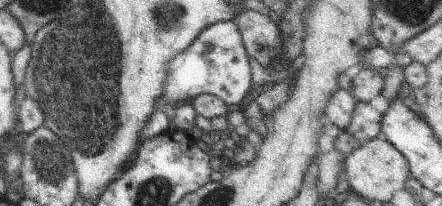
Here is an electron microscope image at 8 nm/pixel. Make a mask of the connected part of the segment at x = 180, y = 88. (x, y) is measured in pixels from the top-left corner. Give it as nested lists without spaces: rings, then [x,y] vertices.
[[[234,21],[218,22],[204,28],[190,47],[175,55],[170,62],[169,76],[163,89],[163,97],[168,97],[169,101],[151,115],[149,123],[141,132],[141,139],[137,142],[139,147],[146,138],[160,135],[170,129],[169,117],[165,110],[169,104],[177,106],[180,103],[191,101],[197,95],[212,94],[219,97],[225,104],[241,105],[253,84],[248,59],[243,39]]]

